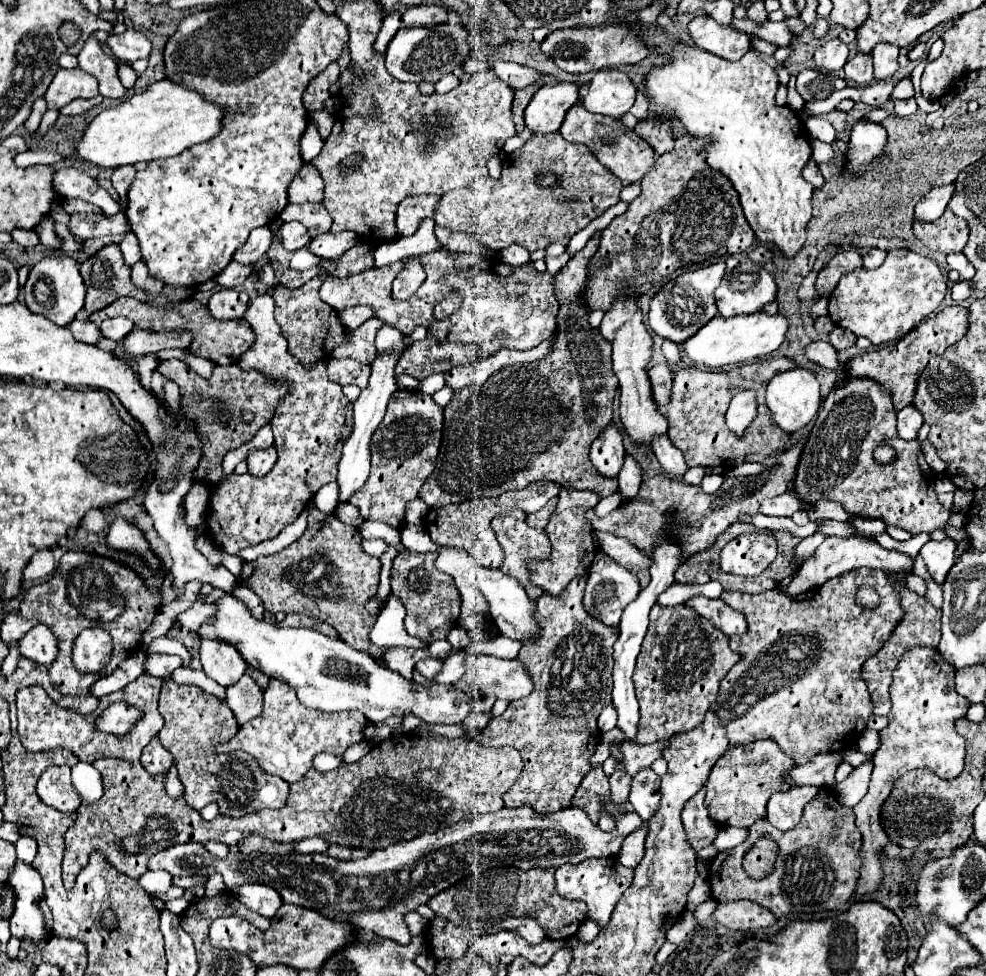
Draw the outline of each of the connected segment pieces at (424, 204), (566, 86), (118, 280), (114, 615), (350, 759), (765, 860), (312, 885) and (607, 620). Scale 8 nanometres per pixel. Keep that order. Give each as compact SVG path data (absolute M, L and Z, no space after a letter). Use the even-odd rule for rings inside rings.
M411 196L399 204L397 210L397 234L411 236L423 218L433 216L433 206L439 196Z
M557 82L543 86L535 92L533 100L525 108L525 126L531 134L557 132L569 106L577 102L577 84Z
M107 244L103 246L99 252L95 252L89 260L85 260L81 264L81 276L85 280L85 286L87 286L87 298L85 298L85 310L89 314L109 306L111 302L115 302L117 298L121 296L133 296L137 300L147 302L147 304L155 306L155 304L165 304L169 300L181 301L185 300L189 296L189 290L173 290L173 288L163 287L163 290L157 294L157 296L147 296L143 294L141 290L137 290L133 284L131 284L131 278L129 278L129 270L131 266L125 264L123 256L121 256L121 250L119 250L119 244Z
M69 550L63 558L61 564L57 566L53 578L47 582L33 586L25 598L21 600L19 614L27 620L39 620L45 626L53 630L57 636L57 658L49 666L49 676L53 686L63 694L63 696L85 696L87 688L101 678L97 676L83 676L73 670L71 664L71 646L73 638L79 634L79 630L87 626L97 626L101 624L105 630L113 634L115 640L115 652L109 662L109 674L131 654L135 654L141 648L141 636L143 632L151 626L155 614L159 612L163 600L161 592L155 586L147 586L143 576L139 576L133 568L113 560L105 558L101 554L85 552L85 550ZM75 590L77 590L77 600L75 600Z
M365 740L365 742L359 742L359 744L353 744L353 746L349 746L349 748L345 750L343 762L345 762L345 764L353 764L353 762L361 760L369 750L371 750L371 746L369 746L367 740Z
M761 836L753 848L743 856L743 870L753 880L763 880L775 868L775 860L779 856L779 846L769 836Z
M519 806L519 808L503 808L493 814L479 814L471 820L457 822L453 826L447 826L443 830L437 830L433 834L423 834L409 842L397 842L385 850L371 852L371 856L363 860L335 860L327 854L229 854L225 860L213 856L203 844L179 844L165 848L151 856L149 870L167 870L173 876L193 876L193 874L213 874L215 870L223 874L225 886L235 888L247 882L259 882L267 886L275 886L275 890L281 894L283 902L305 906L311 910L317 910L319 914L325 914L329 920L337 922L349 922L351 926L357 926L365 930L367 934L377 934L383 938L397 940L399 944L409 944L411 934L403 922L403 914L409 910L415 910L419 904L425 904L431 896L439 894L441 890L453 886L457 880L465 878L467 874L481 874L491 868L499 866L517 866L523 870L529 870L533 866L539 868L559 868L567 862L581 862L585 858L601 858L601 856L617 856L623 838L639 828L643 822L635 812L623 814L615 820L613 832L601 832L597 824L591 824L587 814L579 808L567 808L559 810L557 814L537 814L531 806Z
M597 550L597 554L593 558L591 572L589 572L589 578L587 578L583 606L585 606L585 610L587 610L589 616L601 620L607 626L617 626L619 620L621 620L623 608L637 598L639 590L641 590L641 586L639 586L639 580L637 580L635 574L631 574L629 570L625 570L623 566L619 566L603 550Z

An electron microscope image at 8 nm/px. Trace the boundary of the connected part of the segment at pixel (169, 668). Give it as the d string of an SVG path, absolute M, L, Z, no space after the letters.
M151 654L145 662L145 672L151 676L167 678L175 668L183 666L183 660L173 654Z

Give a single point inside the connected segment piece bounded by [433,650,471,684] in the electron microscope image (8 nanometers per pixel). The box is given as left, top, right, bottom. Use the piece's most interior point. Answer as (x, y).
(454, 667)

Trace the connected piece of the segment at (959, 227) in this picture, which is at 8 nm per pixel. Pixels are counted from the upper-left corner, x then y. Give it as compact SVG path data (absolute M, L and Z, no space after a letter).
M949 208L935 222L915 222L913 234L933 252L961 252L967 244L969 226L963 218L957 218Z

